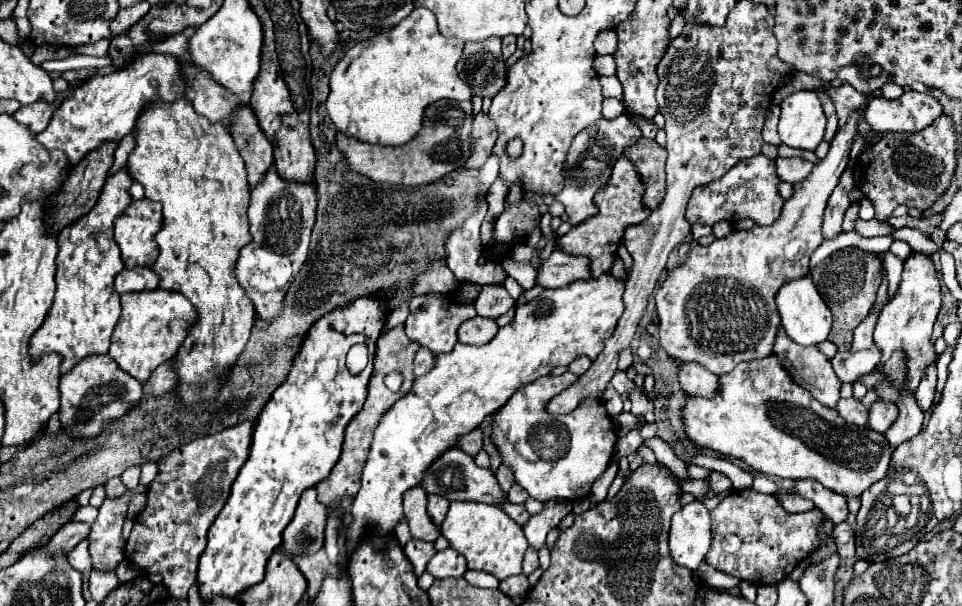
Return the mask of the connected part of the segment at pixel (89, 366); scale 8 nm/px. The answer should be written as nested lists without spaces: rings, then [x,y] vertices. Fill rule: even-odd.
[[[97,355],[79,361],[77,367],[61,377],[59,391],[61,429],[73,439],[91,439],[99,435],[103,429],[111,427],[115,419],[123,419],[123,415],[127,415],[127,411],[141,399],[141,383],[127,375],[109,355]]]

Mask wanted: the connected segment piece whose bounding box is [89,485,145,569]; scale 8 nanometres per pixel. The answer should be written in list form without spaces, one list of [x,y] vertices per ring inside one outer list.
[[[145,487],[125,491],[119,499],[105,499],[98,509],[97,519],[89,533],[89,553],[95,569],[115,569],[123,559],[122,528],[127,517],[129,501]]]

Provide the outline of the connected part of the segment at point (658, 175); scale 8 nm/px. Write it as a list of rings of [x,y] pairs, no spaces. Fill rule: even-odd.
[[[641,137],[635,147],[627,147],[623,151],[623,157],[627,157],[635,171],[639,173],[645,193],[643,193],[643,205],[653,211],[659,207],[665,195],[665,149],[655,141]]]

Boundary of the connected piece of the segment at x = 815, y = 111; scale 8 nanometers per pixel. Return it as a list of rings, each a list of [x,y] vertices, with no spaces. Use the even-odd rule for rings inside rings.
[[[797,91],[783,99],[779,117],[781,143],[797,149],[811,149],[823,141],[825,113],[815,91]]]

